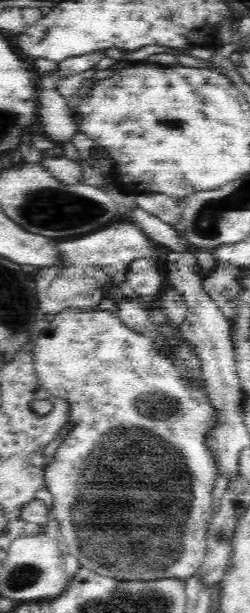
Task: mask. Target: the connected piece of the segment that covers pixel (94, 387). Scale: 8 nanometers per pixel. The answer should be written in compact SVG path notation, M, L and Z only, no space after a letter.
M67 308L54 315L51 323L34 333L32 340L34 341L33 364L37 381L53 397L65 399L70 405L67 424L71 426L71 429L54 456L49 458L45 465L45 488L52 493L53 513L57 515L57 521L61 523L61 527L73 527L71 539L95 539L95 543L91 545L65 545L64 551L79 559L79 568L87 567L87 569L97 571L99 575L109 575L119 581L121 579L149 581L149 579L163 579L163 577L187 581L189 577L197 576L197 571L207 555L206 531L214 514L211 492L218 476L218 466L215 465L214 455L206 444L206 437L216 426L216 411L204 391L204 382L200 373L201 359L194 352L194 347L188 341L175 339L177 351L174 351L173 347L169 351L171 355L166 355L160 345L157 345L149 336L140 334L121 322L118 314L106 310L79 310L79 308Z

